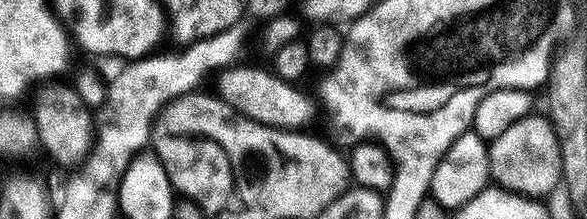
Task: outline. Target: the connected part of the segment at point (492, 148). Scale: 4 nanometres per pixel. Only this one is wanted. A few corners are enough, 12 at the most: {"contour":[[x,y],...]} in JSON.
{"contour":[[529,114],[492,139],[489,177],[544,199],[562,185],[548,117]]}

